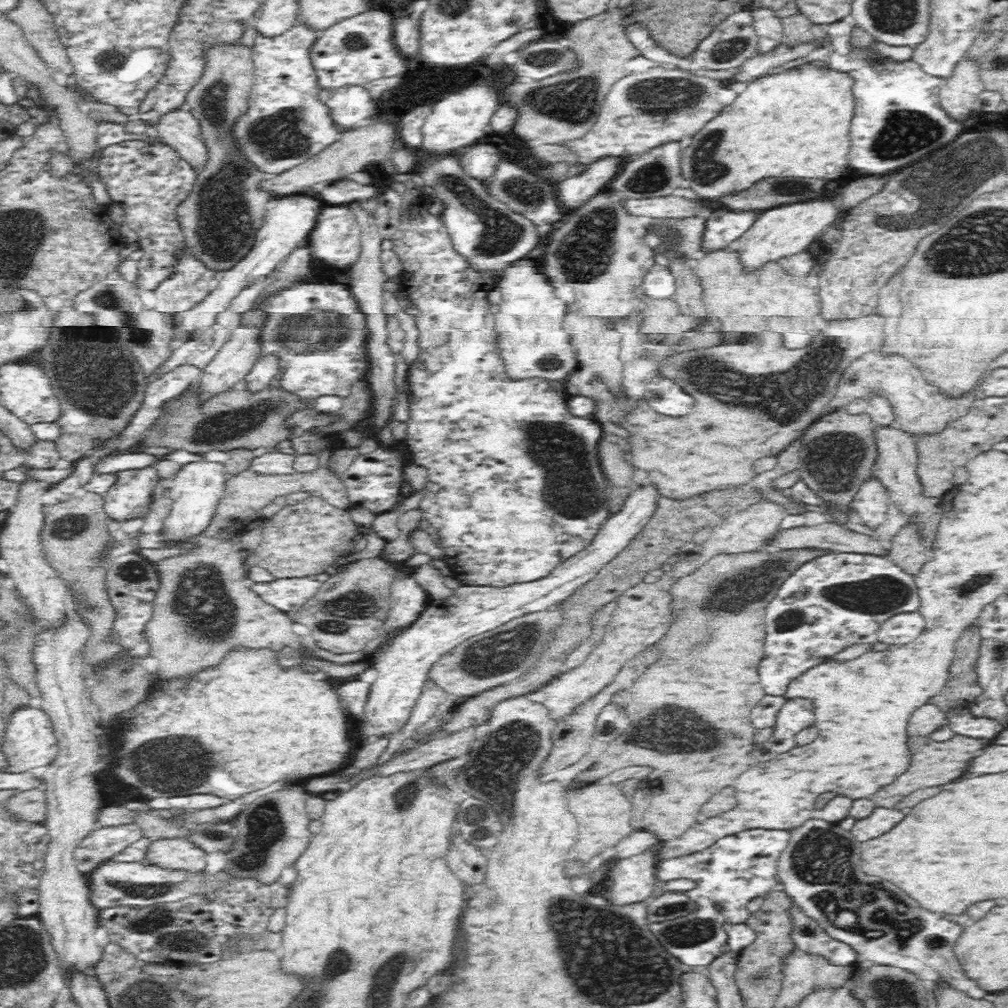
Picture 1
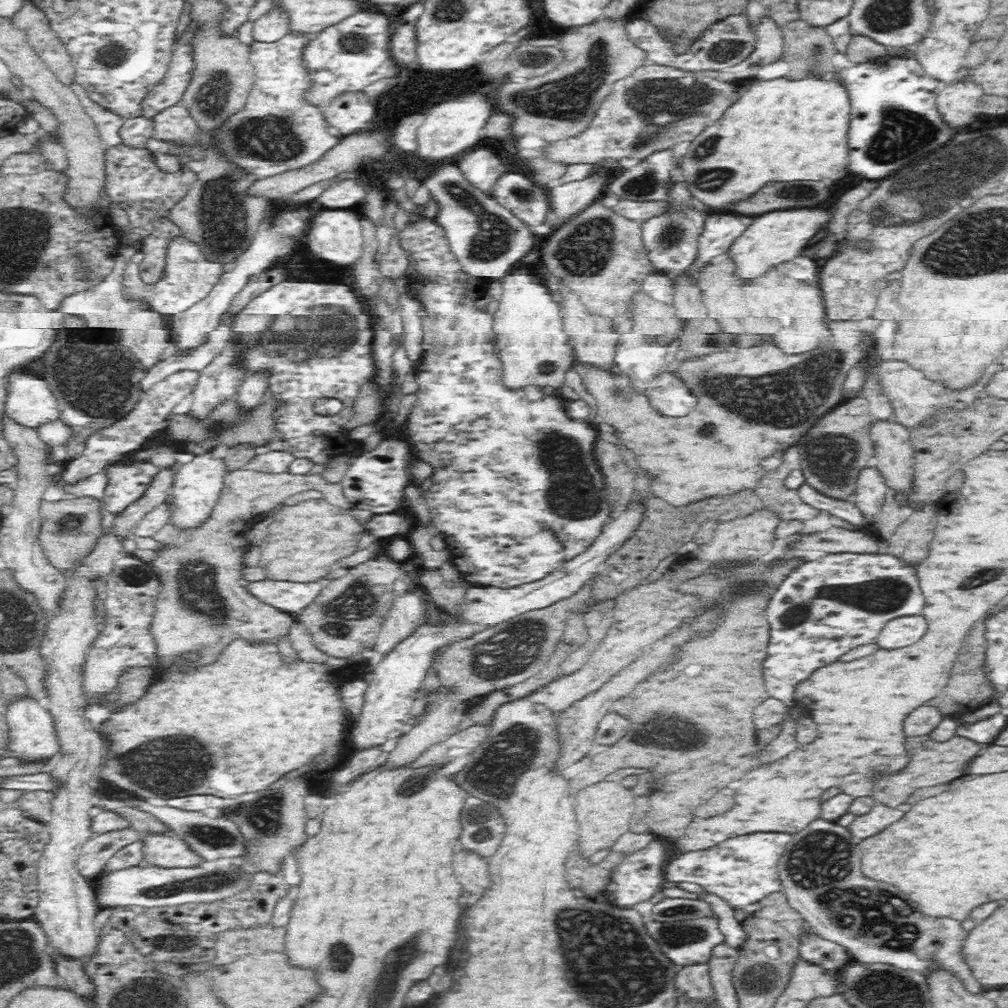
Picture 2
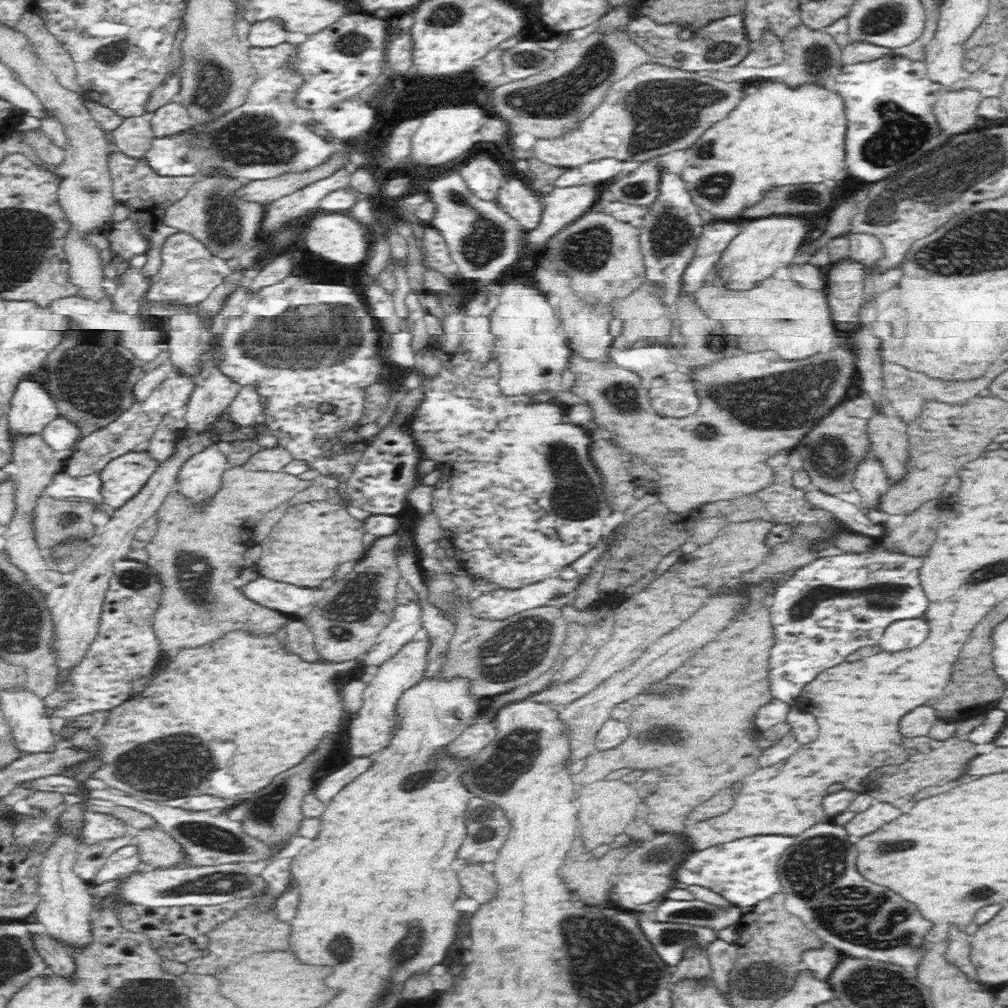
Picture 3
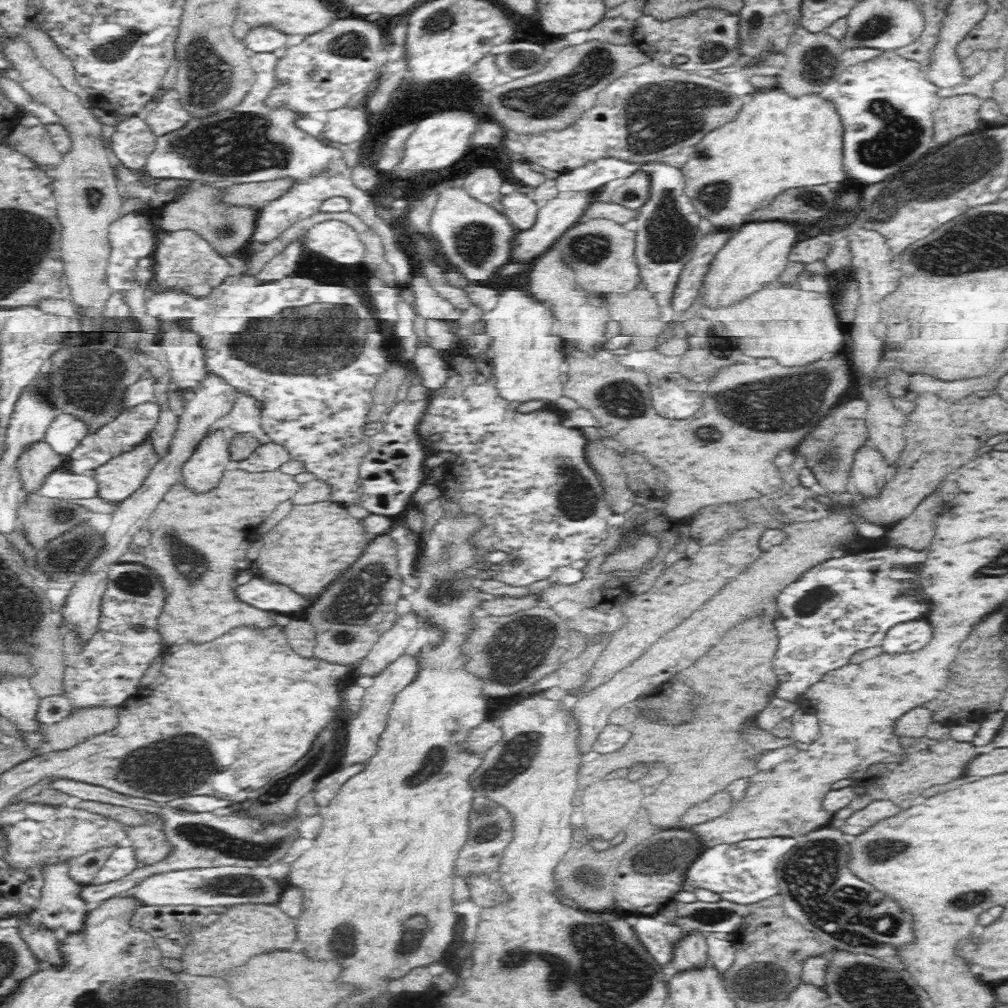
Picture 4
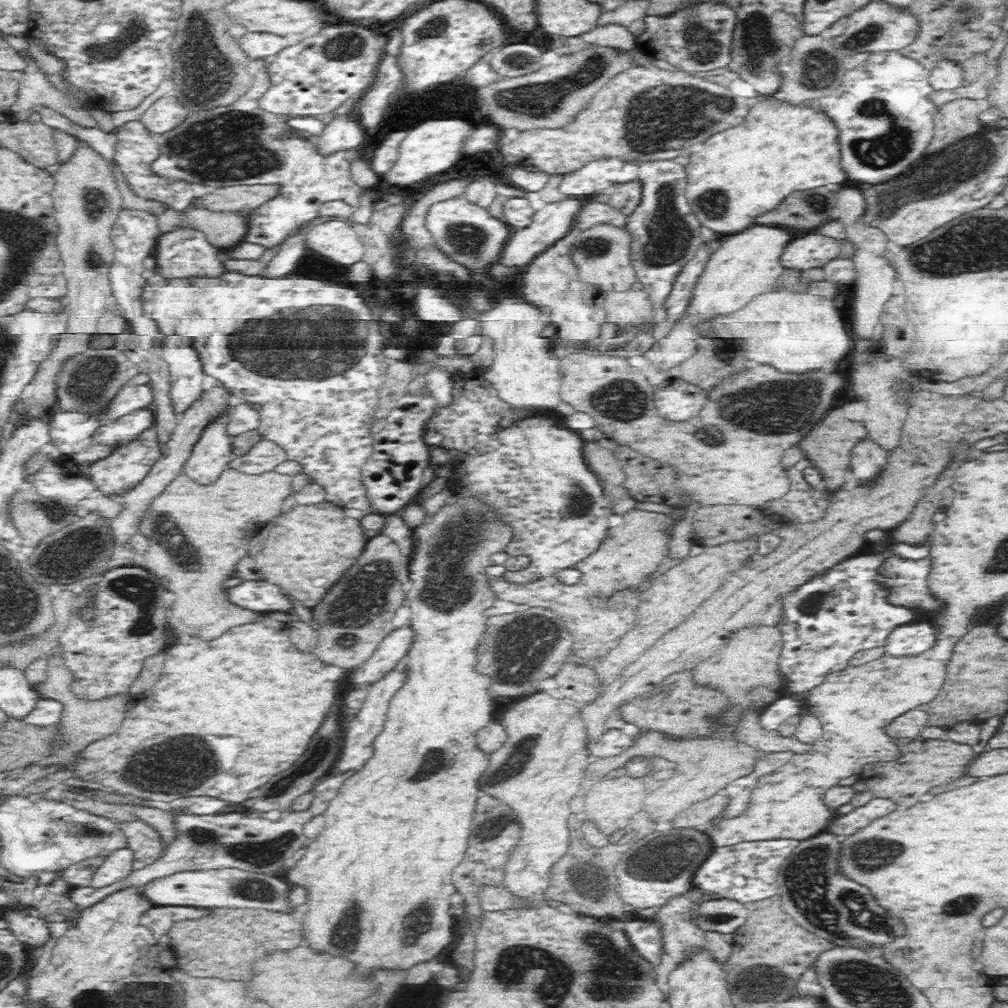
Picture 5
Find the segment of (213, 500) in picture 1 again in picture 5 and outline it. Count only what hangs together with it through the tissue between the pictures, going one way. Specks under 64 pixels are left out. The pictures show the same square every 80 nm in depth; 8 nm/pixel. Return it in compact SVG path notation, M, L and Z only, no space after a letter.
M234 400L228 402L228 407L208 420L183 466L182 472L197 483L214 482L234 457L232 439L227 432L234 404Z

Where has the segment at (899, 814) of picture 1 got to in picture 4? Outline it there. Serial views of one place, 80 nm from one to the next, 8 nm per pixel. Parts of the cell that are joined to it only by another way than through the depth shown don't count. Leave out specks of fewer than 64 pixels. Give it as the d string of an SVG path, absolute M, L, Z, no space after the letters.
M872 800L866 808L854 811L852 816L830 825L835 825L842 834L850 838L853 835L864 832L869 826L876 824L883 818L888 818L900 813L902 810L892 804L890 800Z

